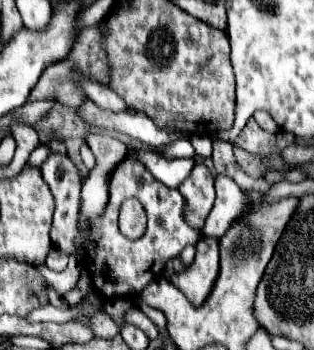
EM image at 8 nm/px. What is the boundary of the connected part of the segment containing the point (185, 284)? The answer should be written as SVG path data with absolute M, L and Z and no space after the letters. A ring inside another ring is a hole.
M202 237L196 245L194 263L172 275L172 283L188 297L190 303L200 307L212 293L214 281L220 273L220 243L214 237Z

